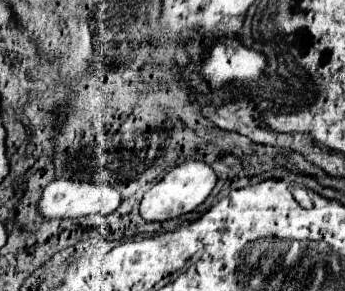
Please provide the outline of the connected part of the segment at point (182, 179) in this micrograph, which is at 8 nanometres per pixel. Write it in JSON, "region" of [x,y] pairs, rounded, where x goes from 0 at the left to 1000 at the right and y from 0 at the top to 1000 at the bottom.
{"region":[[[536,553],[513,574],[501,574],[449,643],[438,643],[414,691],[409,691],[409,746],[420,759],[484,759],[484,753],[507,753],[530,732],[559,725],[571,704],[583,704],[606,663],[617,656],[629,629],[629,601],[617,595],[617,581],[600,560],[583,553]]]}

